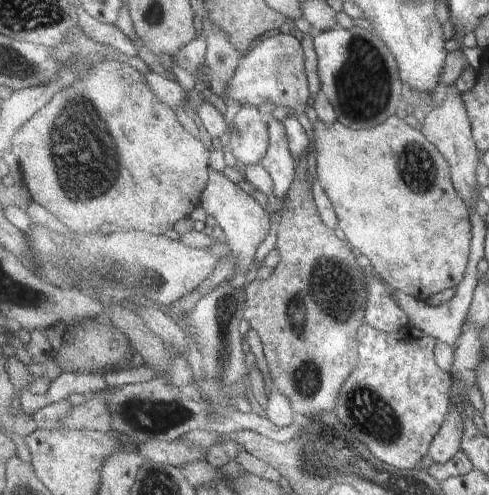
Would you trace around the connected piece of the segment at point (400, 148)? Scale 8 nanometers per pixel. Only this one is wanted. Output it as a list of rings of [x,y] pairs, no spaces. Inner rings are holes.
[[[391,116],[387,122],[380,126],[375,126],[368,130],[351,129],[335,122],[333,126],[327,126],[321,121],[314,123],[314,141],[312,146],[316,150],[316,172],[320,184],[330,200],[338,219],[338,227],[346,236],[345,241],[363,258],[369,258],[377,270],[377,274],[389,284],[389,288],[398,289],[408,295],[418,296],[427,300],[431,294],[449,290],[449,288],[458,288],[463,282],[469,263],[469,254],[472,249],[472,221],[469,218],[469,208],[467,202],[461,198],[461,192],[457,190],[453,183],[453,172],[451,164],[447,158],[441,154],[440,150],[432,144],[419,129],[411,128],[403,118]]]

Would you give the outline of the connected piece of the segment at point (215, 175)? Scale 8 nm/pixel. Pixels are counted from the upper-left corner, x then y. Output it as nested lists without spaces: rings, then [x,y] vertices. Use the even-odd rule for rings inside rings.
[[[213,168],[210,169],[210,178],[200,200],[200,206],[207,214],[215,218],[216,223],[225,234],[230,251],[237,256],[235,274],[248,272],[249,266],[255,262],[255,252],[257,252],[259,244],[267,238],[269,230],[271,230],[269,214],[253,196],[249,196],[237,184],[229,181],[223,172],[217,172]]]

